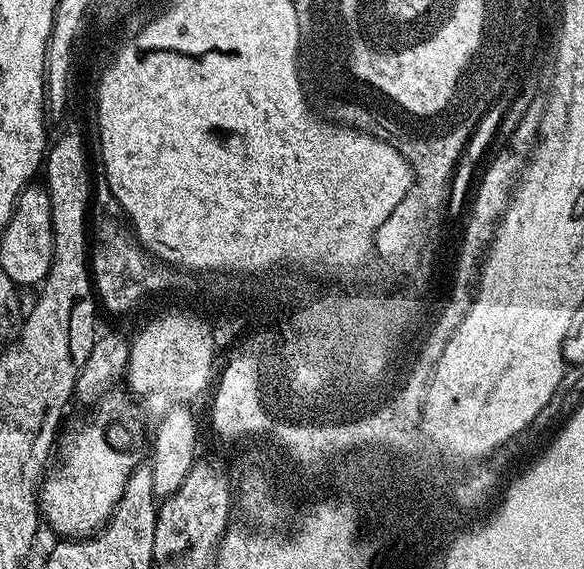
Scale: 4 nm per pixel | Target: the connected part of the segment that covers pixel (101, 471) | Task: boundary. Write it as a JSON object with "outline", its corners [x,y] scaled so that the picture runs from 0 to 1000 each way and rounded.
{"outline":[[[199,689],[182,691],[159,714],[154,742],[137,749],[127,770],[108,786],[106,817],[94,824],[91,819],[72,840],[65,863],[68,909],[101,937],[101,946],[139,947],[166,937],[205,884],[212,849],[219,849],[226,828],[252,801],[253,761],[243,756],[238,721],[216,691],[217,699]]]}

